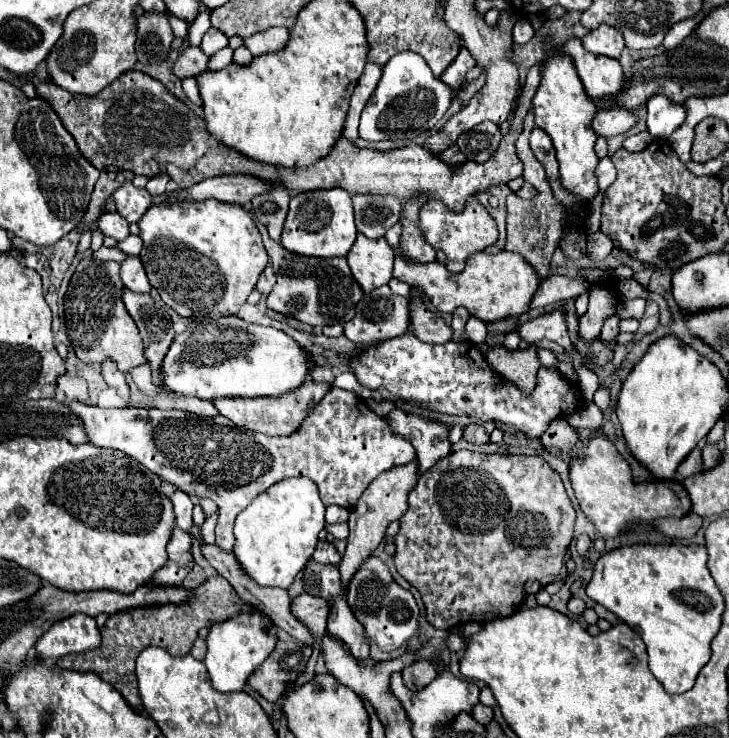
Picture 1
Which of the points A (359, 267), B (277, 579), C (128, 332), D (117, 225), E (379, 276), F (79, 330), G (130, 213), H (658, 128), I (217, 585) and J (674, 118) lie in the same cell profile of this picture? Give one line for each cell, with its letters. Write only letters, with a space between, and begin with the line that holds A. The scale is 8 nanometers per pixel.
A E
B
C F
D
G
H J
I

